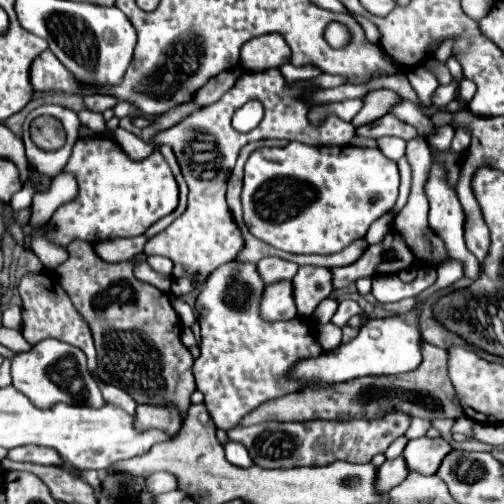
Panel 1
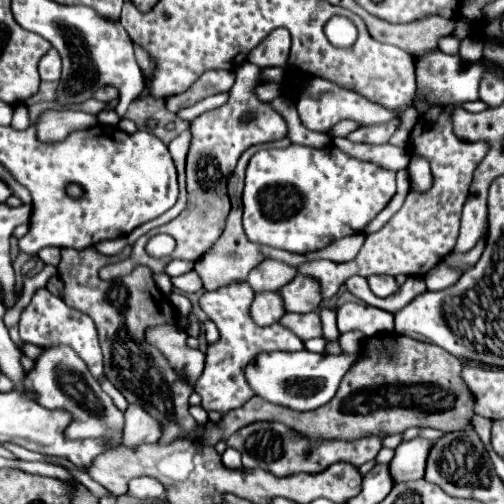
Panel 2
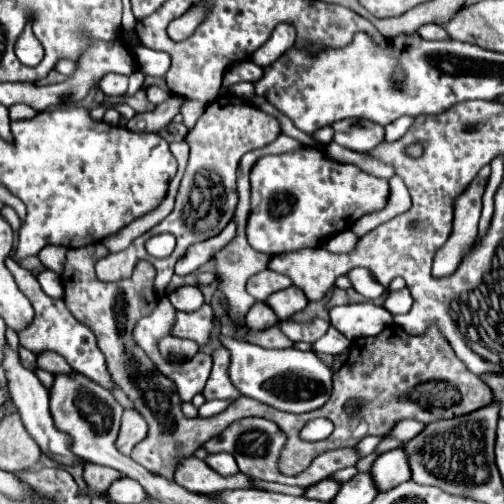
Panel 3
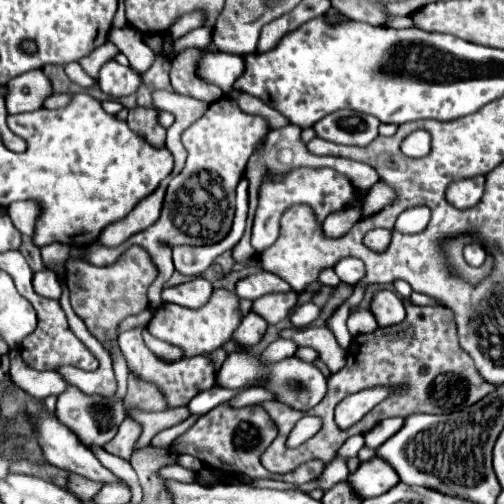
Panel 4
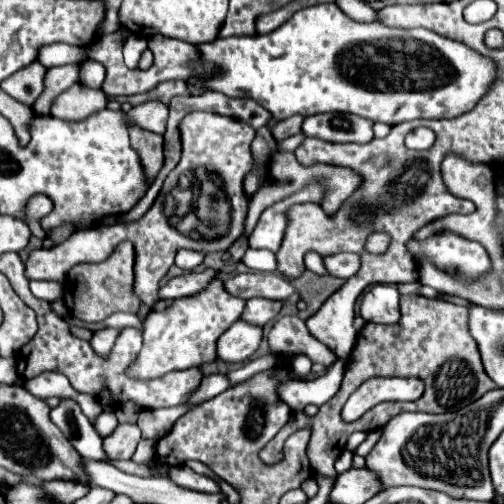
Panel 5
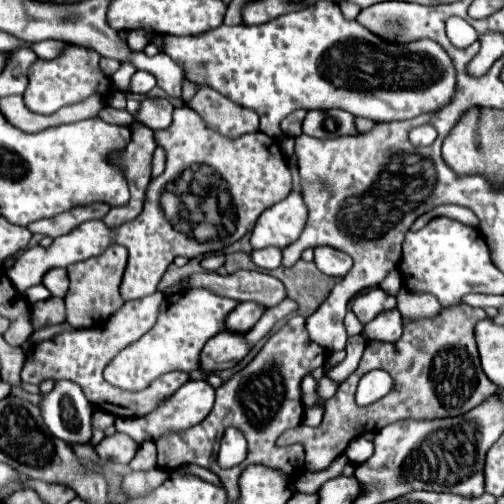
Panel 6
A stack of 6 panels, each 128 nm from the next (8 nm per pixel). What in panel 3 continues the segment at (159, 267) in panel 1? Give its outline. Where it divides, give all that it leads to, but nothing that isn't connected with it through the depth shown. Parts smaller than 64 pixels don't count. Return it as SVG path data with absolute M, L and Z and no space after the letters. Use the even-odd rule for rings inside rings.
M232 220L216 238L192 244L186 254L176 262L176 274L186 276L190 272L196 272L200 266L204 266L220 248L224 248L232 238L236 236L236 222Z

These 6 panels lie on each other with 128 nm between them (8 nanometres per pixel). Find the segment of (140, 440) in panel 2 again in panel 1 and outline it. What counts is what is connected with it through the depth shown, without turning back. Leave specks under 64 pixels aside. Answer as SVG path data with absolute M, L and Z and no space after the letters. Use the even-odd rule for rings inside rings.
M146 404L136 408L134 420L136 420L134 428L140 432L148 428L156 428L156 430L166 432L168 436L174 436L182 426L182 420L176 408L156 408L156 406L146 406Z

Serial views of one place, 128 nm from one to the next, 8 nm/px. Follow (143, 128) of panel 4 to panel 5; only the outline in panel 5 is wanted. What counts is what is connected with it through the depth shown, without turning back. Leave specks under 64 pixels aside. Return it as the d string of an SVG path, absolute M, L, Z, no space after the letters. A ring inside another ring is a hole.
M130 126L130 142L132 148L138 152L142 168L144 168L144 176L146 176L146 184L152 184L152 180L156 178L158 170L162 168L162 136L142 130L138 126Z

